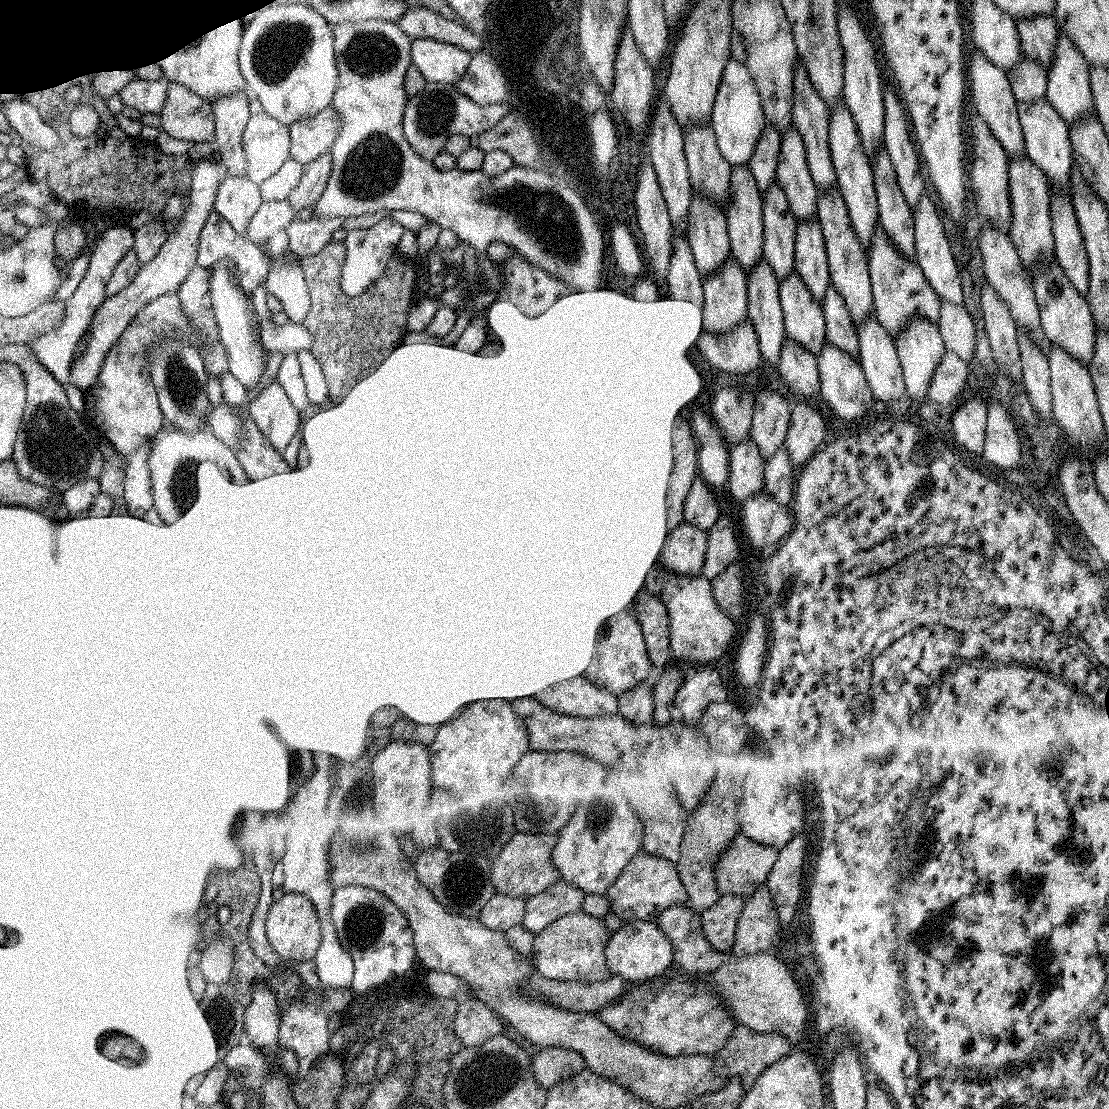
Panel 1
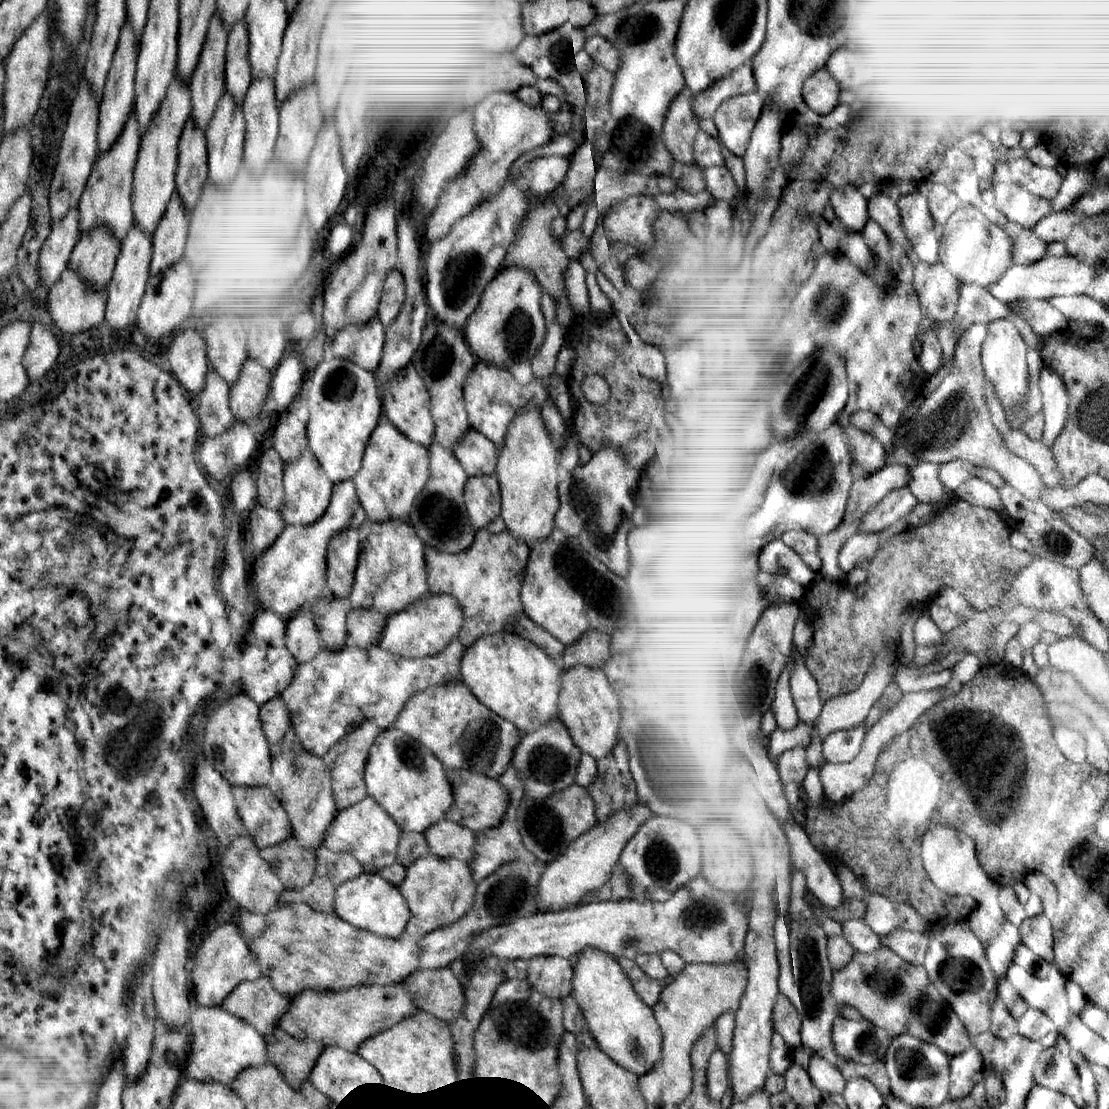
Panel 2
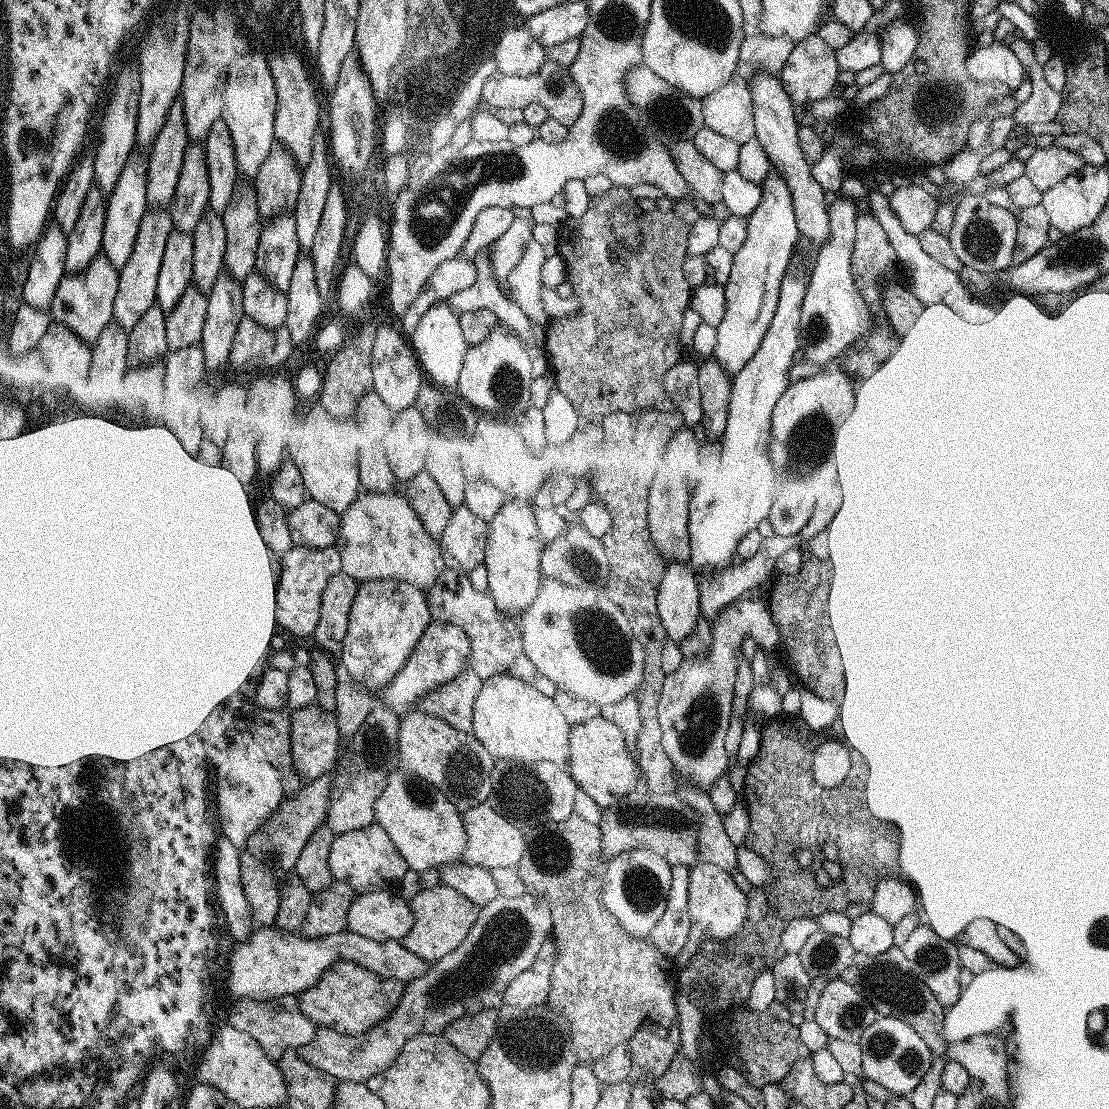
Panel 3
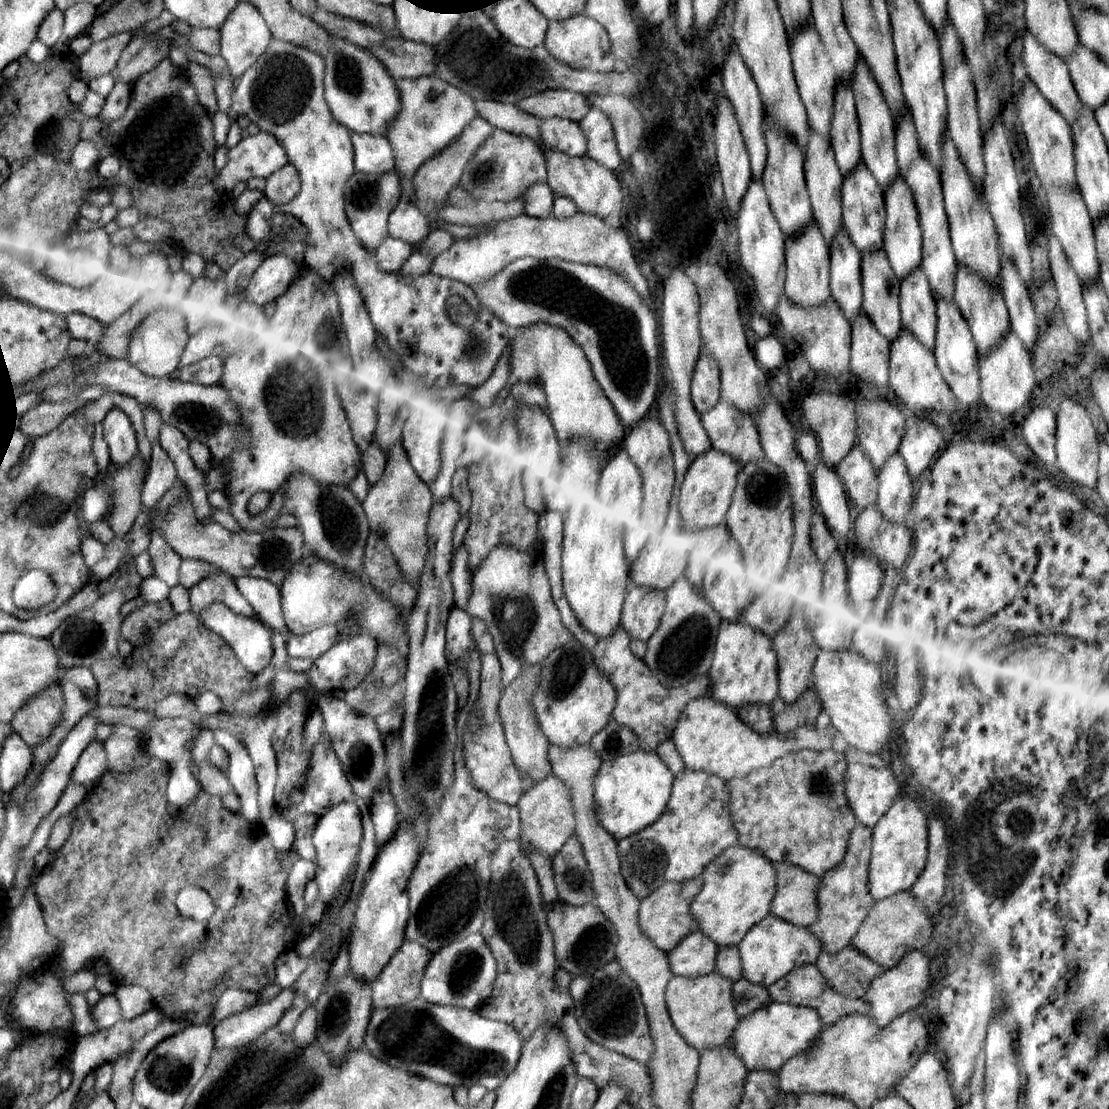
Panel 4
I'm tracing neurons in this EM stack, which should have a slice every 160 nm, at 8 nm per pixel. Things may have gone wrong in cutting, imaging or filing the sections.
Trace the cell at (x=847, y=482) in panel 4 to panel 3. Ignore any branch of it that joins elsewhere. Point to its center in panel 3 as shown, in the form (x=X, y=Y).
(x=238, y=457)

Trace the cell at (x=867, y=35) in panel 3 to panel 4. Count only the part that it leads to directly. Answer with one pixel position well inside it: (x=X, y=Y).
(x=260, y=155)

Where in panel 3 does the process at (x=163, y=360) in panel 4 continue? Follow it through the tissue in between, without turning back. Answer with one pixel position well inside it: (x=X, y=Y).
(x=983, y=237)

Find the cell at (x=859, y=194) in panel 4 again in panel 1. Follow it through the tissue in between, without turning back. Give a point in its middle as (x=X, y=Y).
(x=780, y=227)

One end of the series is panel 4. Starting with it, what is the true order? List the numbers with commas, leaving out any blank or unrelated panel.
4, 2, 1, 3

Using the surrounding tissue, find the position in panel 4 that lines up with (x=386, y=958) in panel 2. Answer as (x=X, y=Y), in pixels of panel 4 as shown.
(x=743, y=1077)

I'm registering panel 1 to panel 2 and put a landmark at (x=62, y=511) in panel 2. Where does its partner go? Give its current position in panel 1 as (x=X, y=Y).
(x=939, y=563)

